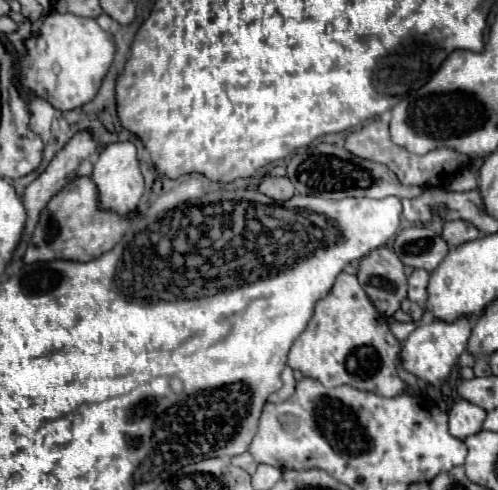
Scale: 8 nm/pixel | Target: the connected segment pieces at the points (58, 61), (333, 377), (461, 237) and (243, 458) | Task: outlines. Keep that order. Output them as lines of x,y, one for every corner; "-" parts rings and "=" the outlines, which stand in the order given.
52,10
44,18
38,36
28,36
24,46
26,54
20,58
20,82
34,96
48,100
56,110
74,110
90,102
114,58
112,36
104,32
94,18
74,16
70,12
62,14
=
340,274
334,288
314,306
306,330
294,340
288,366
320,380
326,388
348,384
380,396
398,396
406,388
396,372
398,352
400,342
392,336
386,318
368,300
356,276
=
454,220
454,222
446,222
444,230
442,230
442,240
446,240
446,244
450,246
460,246
464,242
476,240
480,236
480,232
464,220
=
250,454
234,456
234,458
232,458
232,464
238,464
238,466
240,466
240,468
244,468
248,474
254,474
254,472
256,472
256,466
258,466

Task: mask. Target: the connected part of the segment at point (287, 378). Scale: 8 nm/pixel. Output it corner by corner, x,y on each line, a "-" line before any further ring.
286,366
286,368
282,370
282,388
280,388
278,392
270,394
268,400
270,400
270,402
284,402
284,400
288,400
288,398
294,394
294,384
296,384
294,374
292,374
292,370

